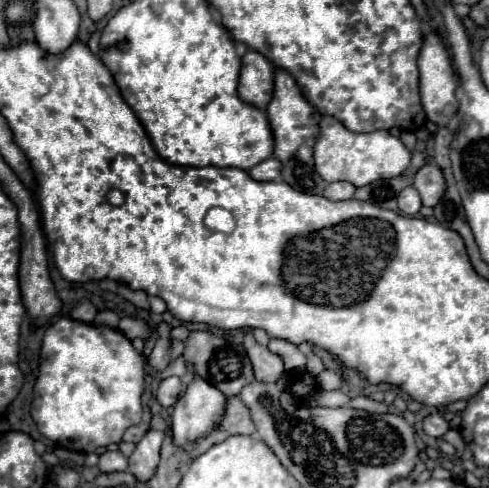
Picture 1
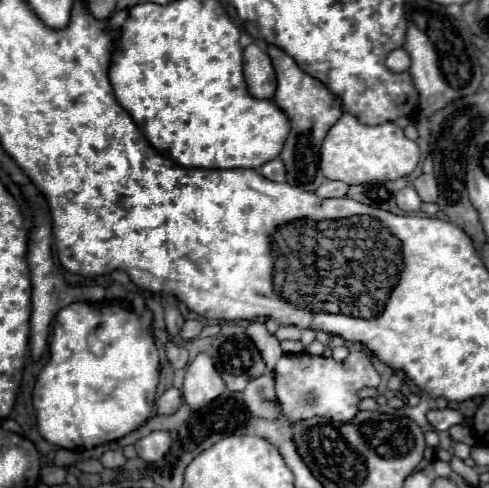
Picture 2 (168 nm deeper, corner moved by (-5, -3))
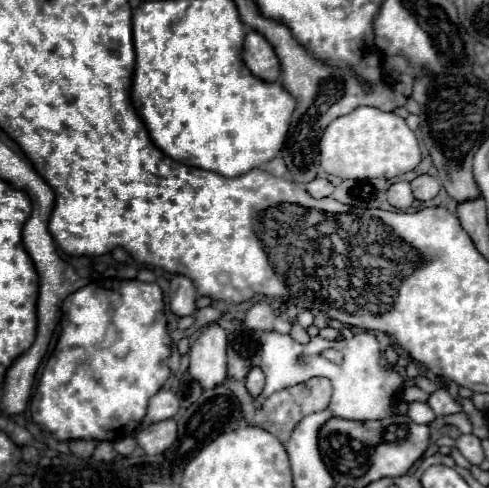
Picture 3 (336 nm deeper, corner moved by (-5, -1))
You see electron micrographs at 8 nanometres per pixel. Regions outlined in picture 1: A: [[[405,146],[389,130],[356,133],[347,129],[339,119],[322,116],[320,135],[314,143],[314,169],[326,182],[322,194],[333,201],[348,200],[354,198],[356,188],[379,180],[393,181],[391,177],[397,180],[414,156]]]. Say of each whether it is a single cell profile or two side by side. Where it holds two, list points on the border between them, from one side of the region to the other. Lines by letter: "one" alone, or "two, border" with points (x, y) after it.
A: two, border (326, 183), (335, 180), (346, 180), (356, 187)

